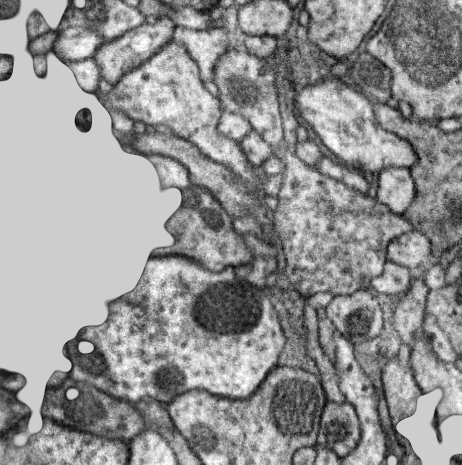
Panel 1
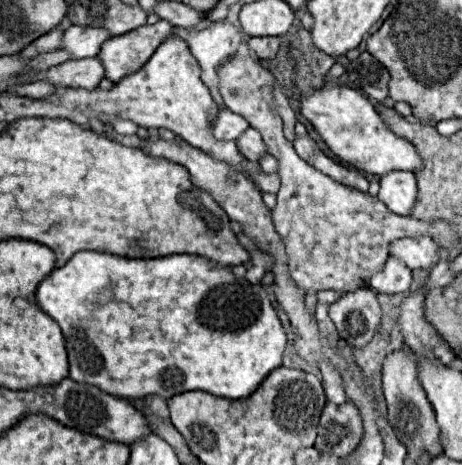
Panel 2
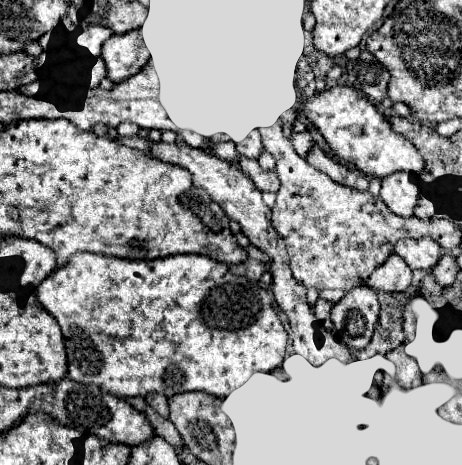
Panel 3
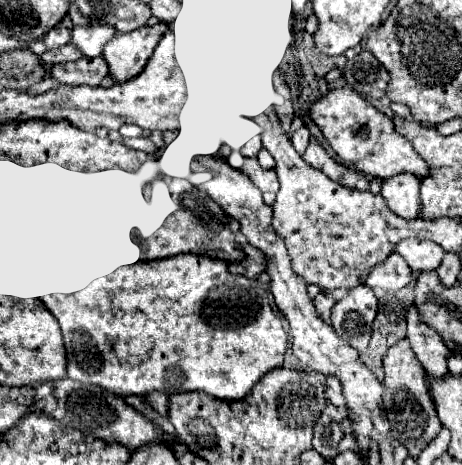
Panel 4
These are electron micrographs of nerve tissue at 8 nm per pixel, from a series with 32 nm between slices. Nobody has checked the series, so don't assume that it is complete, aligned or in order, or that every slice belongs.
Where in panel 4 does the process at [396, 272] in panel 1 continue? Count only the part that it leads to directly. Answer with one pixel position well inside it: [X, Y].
[394, 274]

